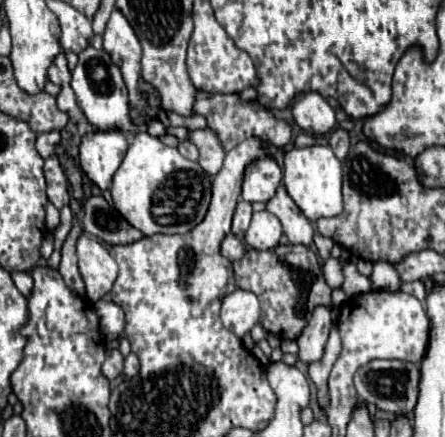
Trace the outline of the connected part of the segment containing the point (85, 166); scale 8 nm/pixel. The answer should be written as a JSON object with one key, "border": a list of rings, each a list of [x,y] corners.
{"border":[[[119,129],[111,131],[93,131],[81,139],[79,161],[83,173],[105,191],[111,185],[111,179],[125,157],[129,143]]]}

